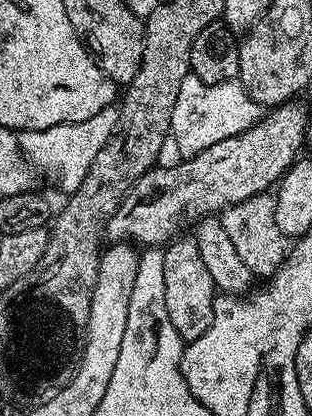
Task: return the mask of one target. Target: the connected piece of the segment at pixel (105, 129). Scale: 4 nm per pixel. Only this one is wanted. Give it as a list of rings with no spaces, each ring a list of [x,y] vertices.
[[[109,106],[101,109],[97,117],[89,117],[89,121],[62,123],[40,131],[20,131],[18,132],[19,147],[32,168],[40,167],[59,182],[59,187],[64,193],[70,193],[79,190],[91,167],[93,156],[111,140],[118,126],[118,110],[114,106]]]

